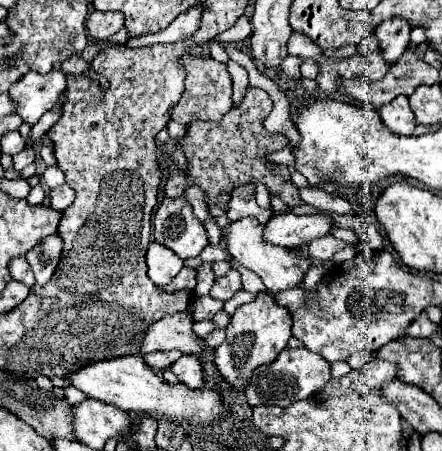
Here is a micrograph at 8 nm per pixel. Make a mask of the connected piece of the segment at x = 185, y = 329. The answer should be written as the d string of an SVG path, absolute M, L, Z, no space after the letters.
M186 311L172 313L152 323L152 329L144 335L144 345L140 345L142 353L154 351L172 351L178 349L182 353L200 353L206 345L192 331L192 319Z

